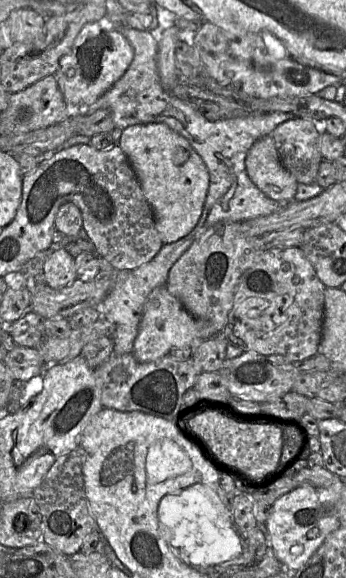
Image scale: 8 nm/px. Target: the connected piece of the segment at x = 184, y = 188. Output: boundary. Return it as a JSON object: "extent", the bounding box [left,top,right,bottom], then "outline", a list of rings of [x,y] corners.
{"extent":[119,123,209,244],"outline":[[[164,123],[130,125],[123,129],[119,146],[127,156],[150,204],[163,244],[174,243],[197,225],[209,188],[209,173],[186,138]]]}

